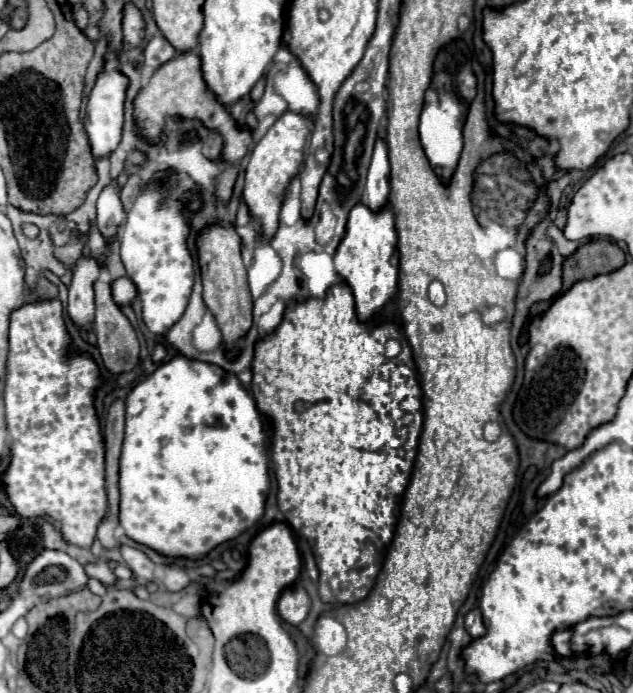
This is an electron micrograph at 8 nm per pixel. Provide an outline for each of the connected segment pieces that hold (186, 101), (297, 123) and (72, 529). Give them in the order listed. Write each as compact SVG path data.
M192 50L188 52L178 52L176 58L168 60L166 64L162 64L150 78L150 84L146 88L140 90L140 94L134 100L134 108L136 108L136 122L142 128L144 136L148 142L158 142L160 134L162 134L162 126L164 126L164 118L198 118L204 126L208 128L218 128L218 132L224 138L224 150L222 150L222 164L224 164L224 172L218 176L218 186L216 186L216 194L220 200L230 200L232 196L232 186L236 180L236 172L238 172L238 162L246 156L248 148L252 146L252 130L244 124L238 126L236 120L232 118L232 114L228 112L228 108L224 104L220 104L216 100L216 96L208 90L204 76L202 76L202 62L200 56Z
M286 110L260 138L260 142L254 146L248 166L246 166L246 184L244 184L244 202L250 208L250 214L258 216L262 222L262 238L272 238L274 230L278 228L278 194L282 194L282 186L286 186L286 178L302 166L304 160L304 146L306 138L310 134L308 122L312 116L296 114Z
M60 300L24 304L10 318L10 356L4 381L6 428L11 449L8 470L2 476L2 488L14 510L22 518L48 518L62 528L68 544L90 548L96 528L106 514L104 490L104 440L94 410L94 390L100 386L98 366L90 356L68 356L70 338L64 326Z

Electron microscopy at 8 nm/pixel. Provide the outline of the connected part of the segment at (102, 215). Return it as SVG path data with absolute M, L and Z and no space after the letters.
M112 180L100 194L98 198L98 230L102 232L104 238L114 240L114 236L120 232L120 226L124 222L124 206L120 202L118 194L118 184Z

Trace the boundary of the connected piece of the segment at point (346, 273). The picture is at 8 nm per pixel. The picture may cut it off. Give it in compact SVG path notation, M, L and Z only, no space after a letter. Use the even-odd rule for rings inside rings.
M358 202L350 210L344 238L334 254L334 266L340 278L352 288L360 320L366 322L374 314L384 310L384 306L394 298L398 286L396 230L390 204L384 204L380 210L370 210L366 204Z

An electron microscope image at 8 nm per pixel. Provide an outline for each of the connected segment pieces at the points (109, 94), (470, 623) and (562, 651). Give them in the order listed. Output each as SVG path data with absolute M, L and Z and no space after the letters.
M112 50L108 54L108 62L104 66L104 72L98 76L90 98L88 98L88 106L86 106L86 132L88 132L88 140L90 140L90 148L92 148L92 156L96 160L100 158L108 158L108 154L112 154L120 142L122 136L122 124L124 124L124 96L126 96L126 88L128 88L128 78L124 74L118 72L118 58L116 52Z
M480 610L468 612L468 616L466 616L466 630L468 630L468 634L470 634L472 638L482 638L482 636L486 634L486 626L484 626L484 622L482 622Z
M570 628L568 630L556 630L552 634L550 642L552 642L552 648L556 650L556 654L560 654L564 658L568 658L568 656L574 654L572 648L570 648L570 638L572 638L572 630Z

